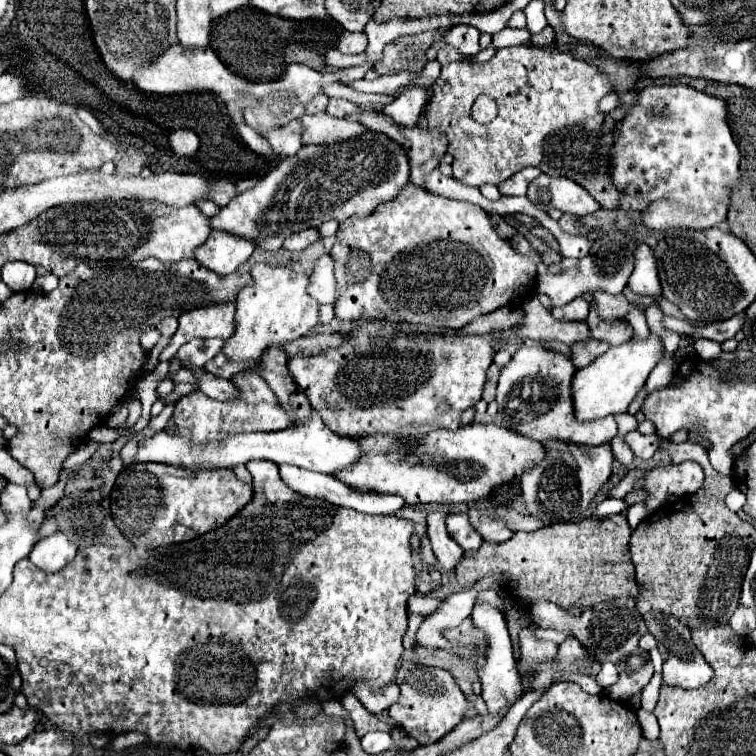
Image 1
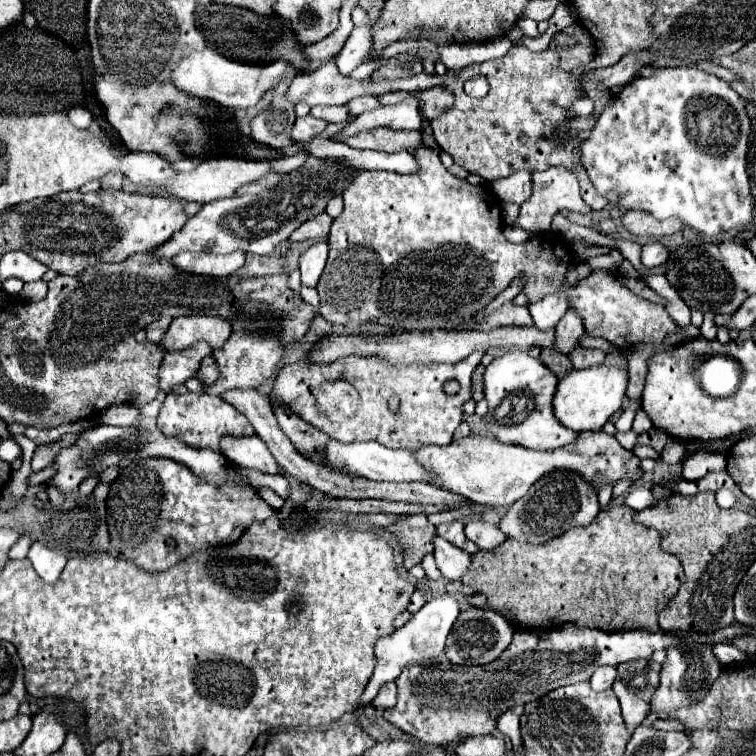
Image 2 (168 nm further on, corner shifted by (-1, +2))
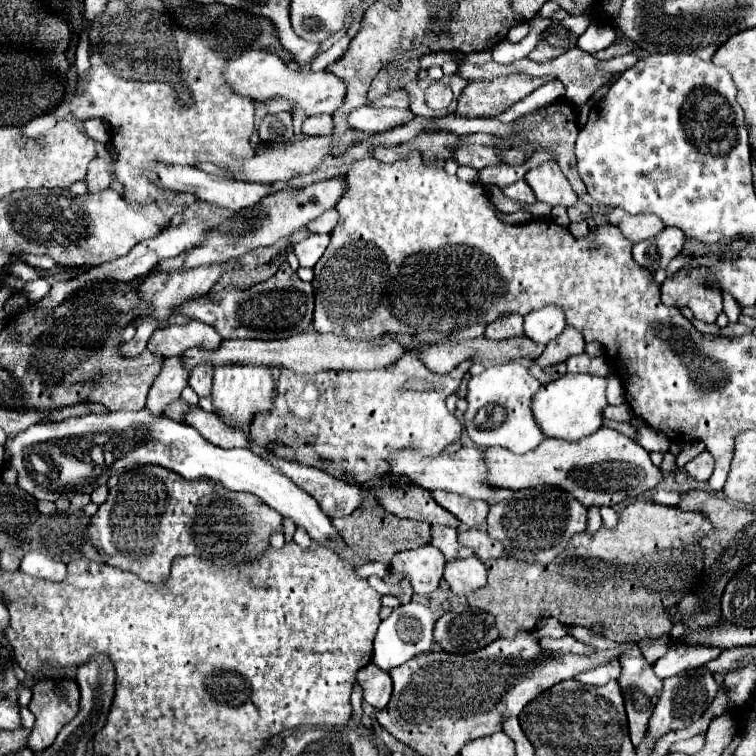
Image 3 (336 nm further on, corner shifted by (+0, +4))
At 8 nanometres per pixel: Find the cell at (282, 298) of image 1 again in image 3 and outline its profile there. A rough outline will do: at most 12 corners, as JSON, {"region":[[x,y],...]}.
{"region":[[266,366],[214,368],[214,414],[246,428],[268,414]]}

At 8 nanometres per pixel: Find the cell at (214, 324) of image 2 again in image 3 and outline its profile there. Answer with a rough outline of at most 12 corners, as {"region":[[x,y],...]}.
{"region":[[200,320],[156,330],[152,354],[180,356],[188,348],[216,350],[222,338]]}

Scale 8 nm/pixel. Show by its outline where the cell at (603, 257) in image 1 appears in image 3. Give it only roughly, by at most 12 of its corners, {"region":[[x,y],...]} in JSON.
{"region":[[544,306],[524,318],[524,334],[540,344],[562,334],[564,312]]}

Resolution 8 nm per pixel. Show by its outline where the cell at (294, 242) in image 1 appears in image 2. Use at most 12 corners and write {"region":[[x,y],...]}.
{"region":[[323,212],[301,224],[291,242],[327,238],[331,218]]}

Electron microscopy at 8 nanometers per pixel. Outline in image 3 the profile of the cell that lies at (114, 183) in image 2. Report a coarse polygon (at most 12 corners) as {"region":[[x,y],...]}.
{"region":[[102,158],[88,164],[88,192],[100,192],[112,182]]}

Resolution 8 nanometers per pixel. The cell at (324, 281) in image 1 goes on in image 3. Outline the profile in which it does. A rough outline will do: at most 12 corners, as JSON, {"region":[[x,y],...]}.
{"region":[[310,234],[294,246],[300,266],[314,268],[330,236]]}

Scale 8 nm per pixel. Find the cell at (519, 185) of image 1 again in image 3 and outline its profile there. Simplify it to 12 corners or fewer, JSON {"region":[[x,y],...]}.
{"region":[[526,180],[502,188],[510,200],[534,204],[532,188]]}

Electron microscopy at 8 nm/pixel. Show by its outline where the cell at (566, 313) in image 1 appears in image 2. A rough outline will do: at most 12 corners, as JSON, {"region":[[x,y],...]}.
{"region":[[569,308],[557,324],[555,348],[569,354],[585,334],[581,316]]}

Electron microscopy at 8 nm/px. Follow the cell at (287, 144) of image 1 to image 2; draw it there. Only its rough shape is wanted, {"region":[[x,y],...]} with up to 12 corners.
{"region":[[311,114],[297,118],[293,142],[311,142],[325,130],[327,122]]}

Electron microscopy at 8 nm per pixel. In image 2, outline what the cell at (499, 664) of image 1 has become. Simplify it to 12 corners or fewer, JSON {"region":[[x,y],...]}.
{"region":[[523,704],[505,710],[497,730],[511,738],[513,748],[521,746],[519,716]]}

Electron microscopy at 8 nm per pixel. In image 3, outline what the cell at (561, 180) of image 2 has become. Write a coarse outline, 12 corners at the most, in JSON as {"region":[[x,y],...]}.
{"region":[[548,160],[524,180],[540,202],[574,206],[578,196],[560,166]]}

